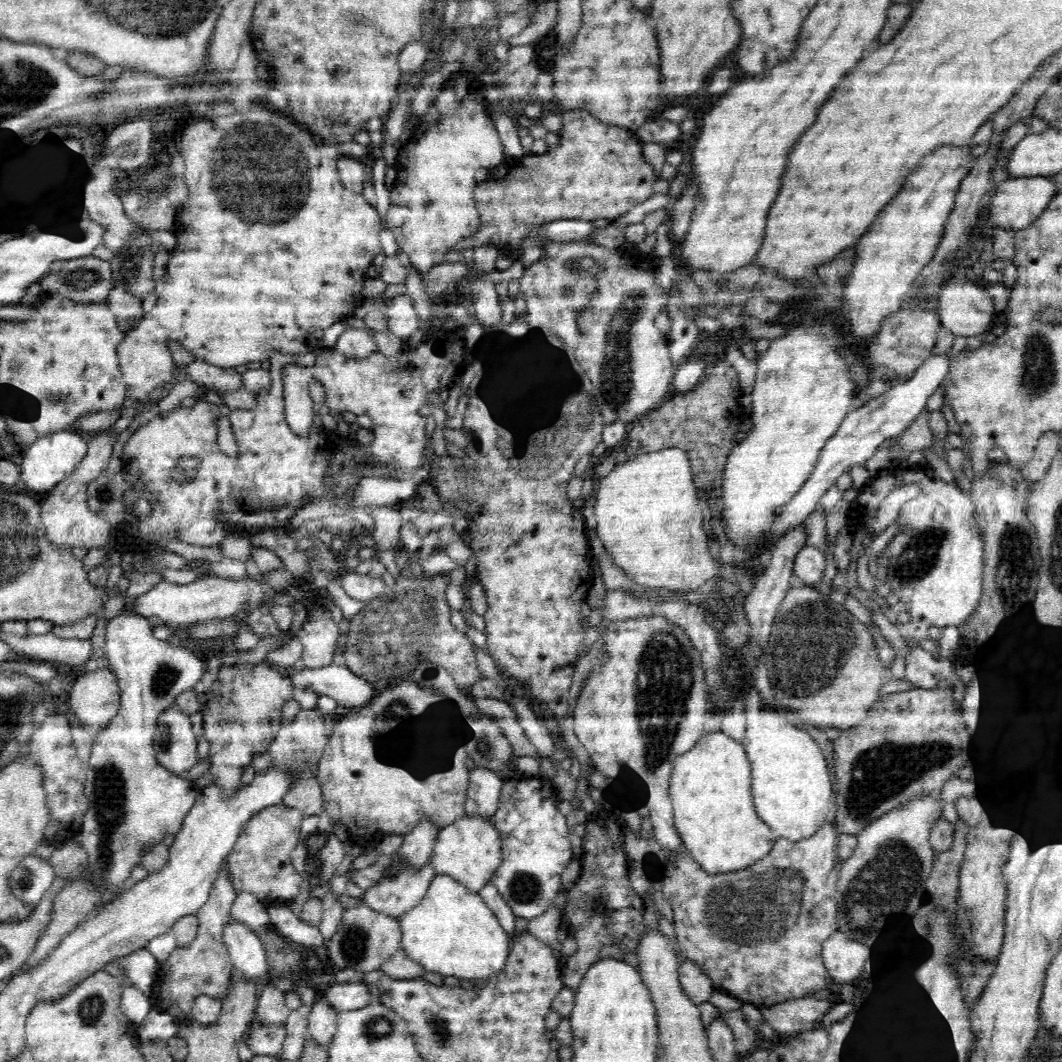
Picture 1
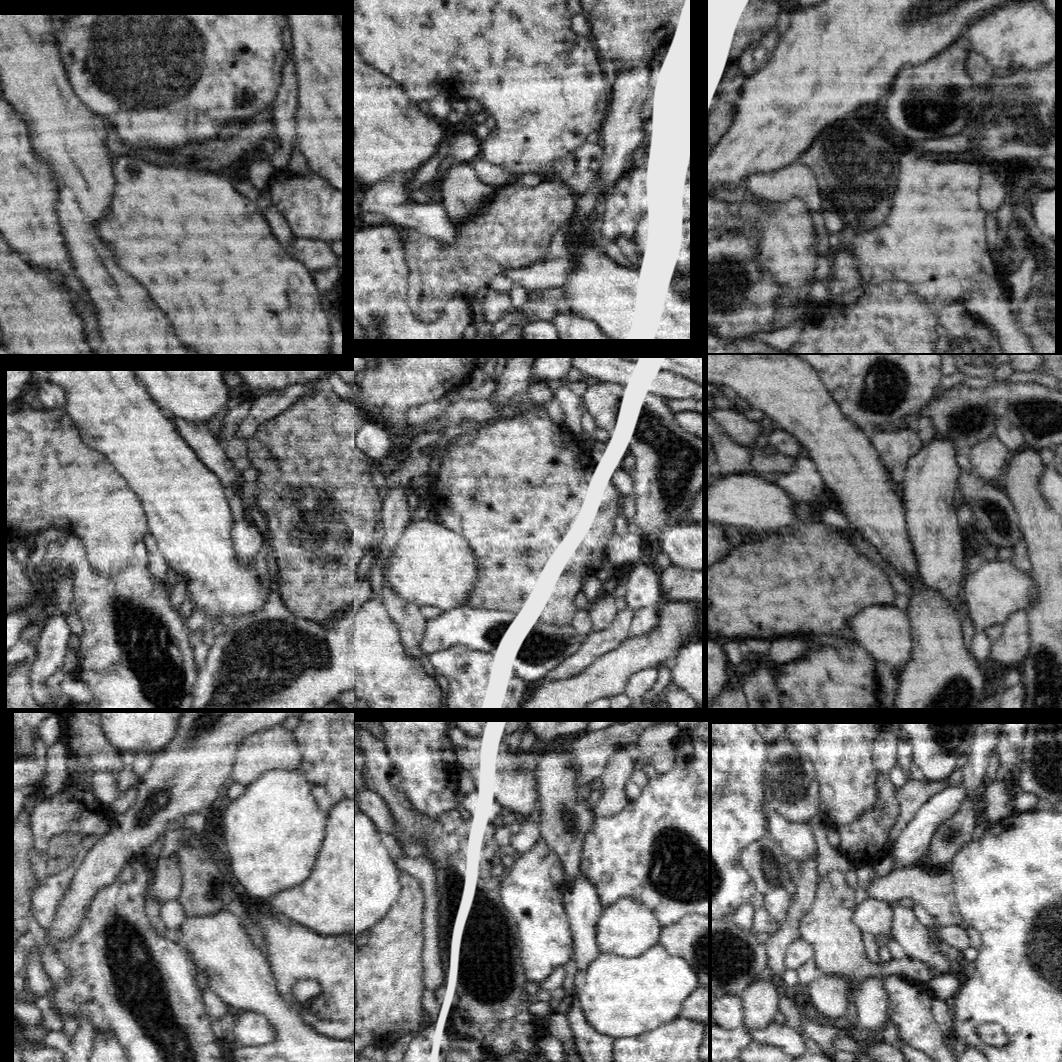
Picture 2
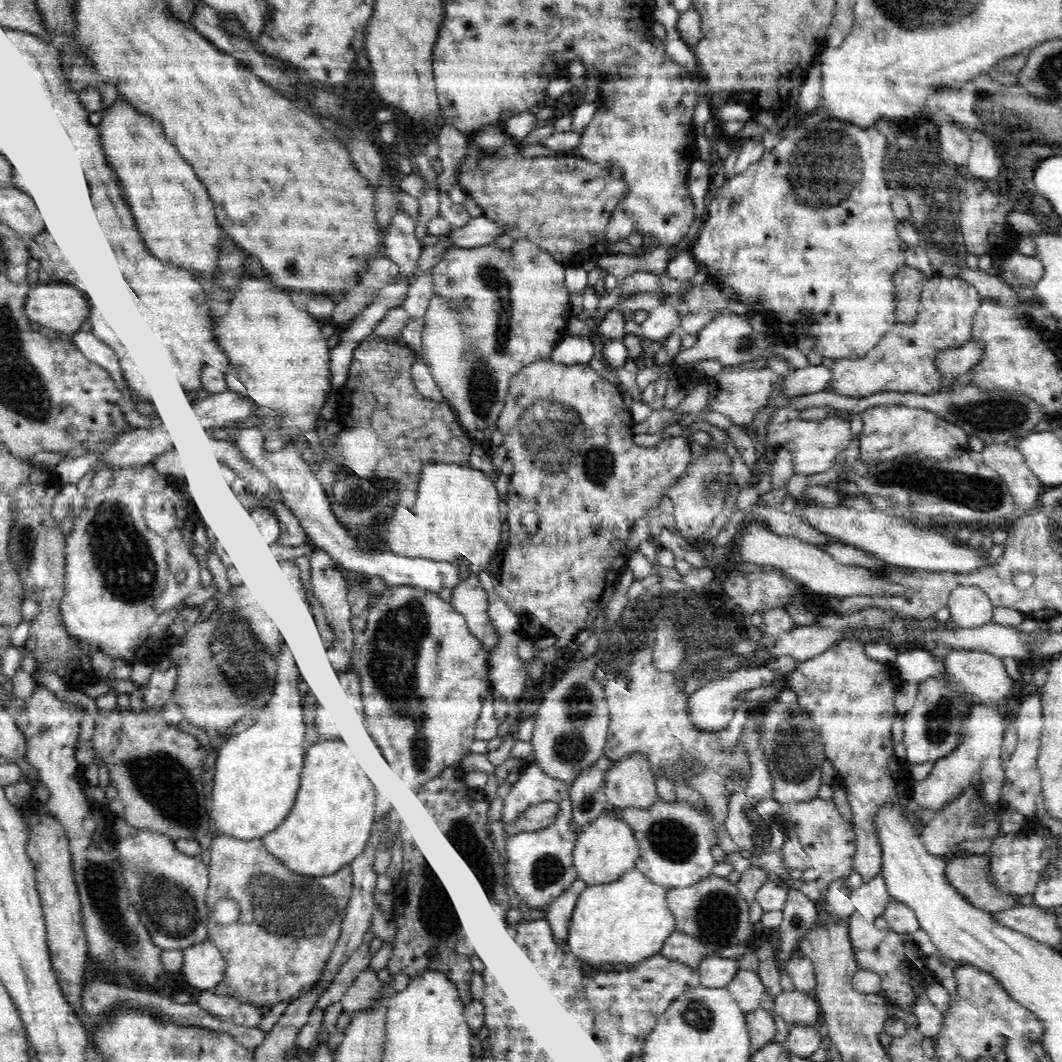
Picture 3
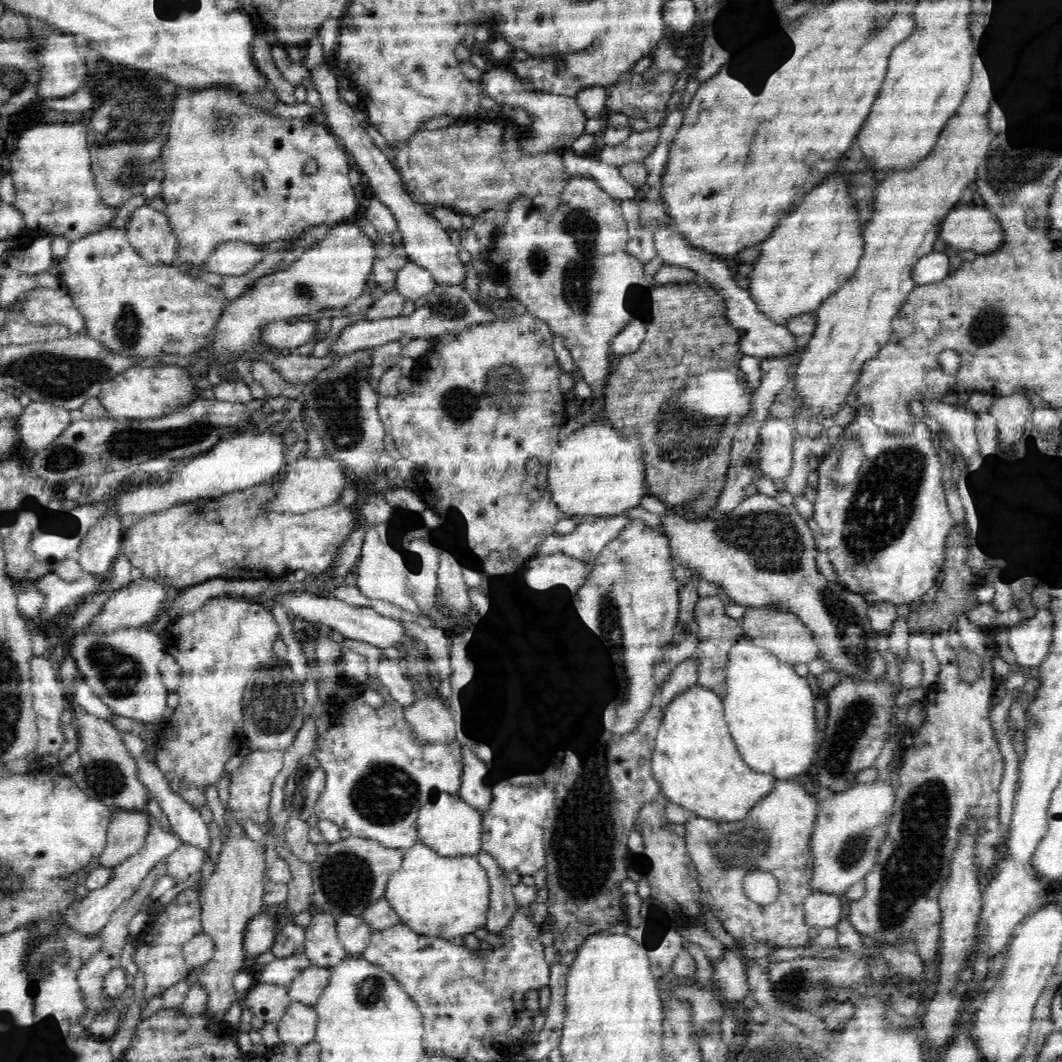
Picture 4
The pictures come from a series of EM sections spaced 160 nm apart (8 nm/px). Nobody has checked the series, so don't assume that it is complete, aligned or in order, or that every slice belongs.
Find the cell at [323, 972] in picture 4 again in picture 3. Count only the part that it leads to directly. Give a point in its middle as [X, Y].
[760, 1026]

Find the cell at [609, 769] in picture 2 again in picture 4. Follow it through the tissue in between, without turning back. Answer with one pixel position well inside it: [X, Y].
[431, 721]

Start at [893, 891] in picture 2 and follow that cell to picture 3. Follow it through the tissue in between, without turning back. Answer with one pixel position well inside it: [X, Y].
[969, 873]

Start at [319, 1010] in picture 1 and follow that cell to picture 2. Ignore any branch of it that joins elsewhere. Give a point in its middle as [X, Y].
[760, 1001]

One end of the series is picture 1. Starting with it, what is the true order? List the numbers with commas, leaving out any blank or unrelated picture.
1, 3, 4, 2

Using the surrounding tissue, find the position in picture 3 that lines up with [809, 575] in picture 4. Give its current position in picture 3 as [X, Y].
[208, 642]

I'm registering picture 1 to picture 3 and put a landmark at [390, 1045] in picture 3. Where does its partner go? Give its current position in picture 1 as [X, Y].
[651, 1046]

